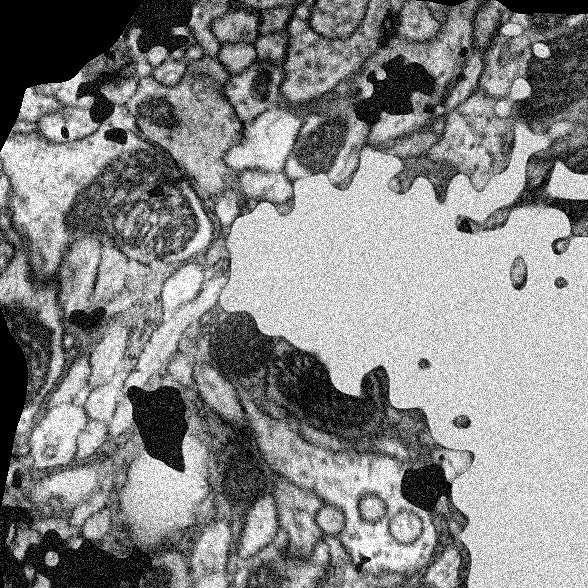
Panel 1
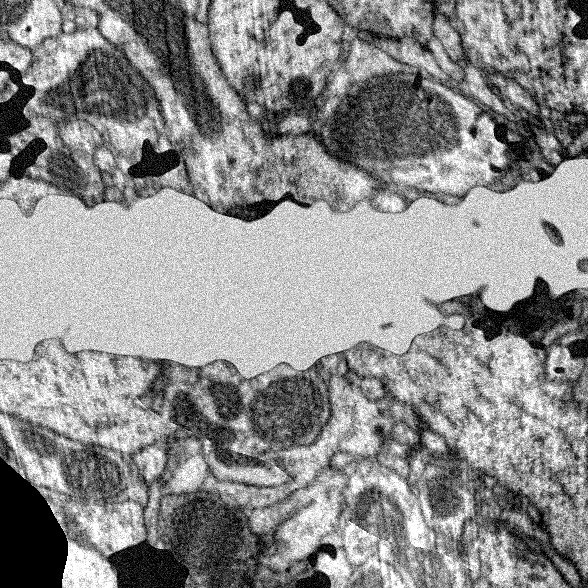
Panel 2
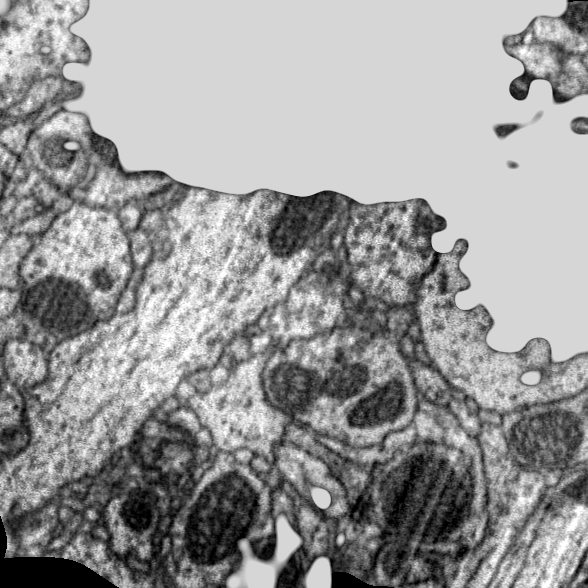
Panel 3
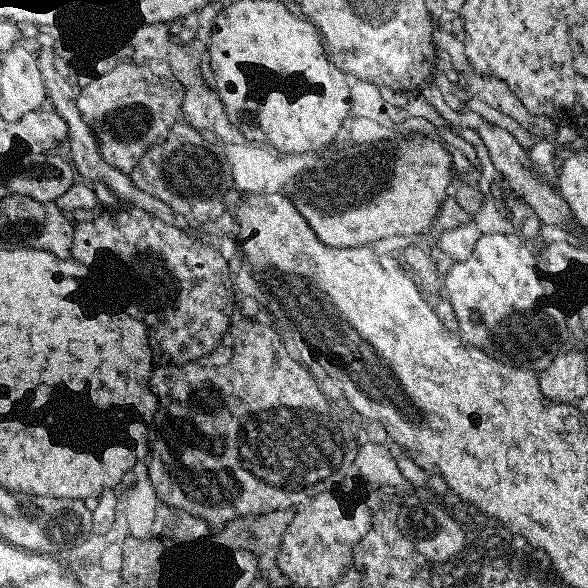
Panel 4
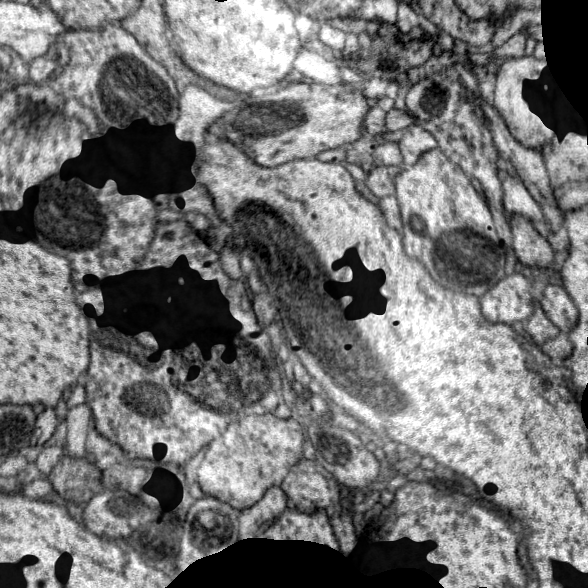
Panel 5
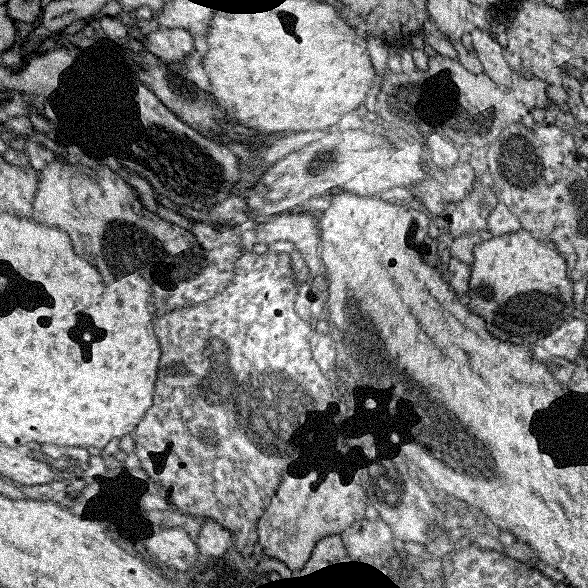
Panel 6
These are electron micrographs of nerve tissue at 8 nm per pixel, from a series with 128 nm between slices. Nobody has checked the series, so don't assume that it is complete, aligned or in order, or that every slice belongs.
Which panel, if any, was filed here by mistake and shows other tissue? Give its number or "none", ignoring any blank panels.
1

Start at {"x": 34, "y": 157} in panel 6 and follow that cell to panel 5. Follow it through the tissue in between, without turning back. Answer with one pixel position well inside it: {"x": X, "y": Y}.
{"x": 6, "y": 109}

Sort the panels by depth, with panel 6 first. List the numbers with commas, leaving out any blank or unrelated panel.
6, 5, 4, 2, 3

